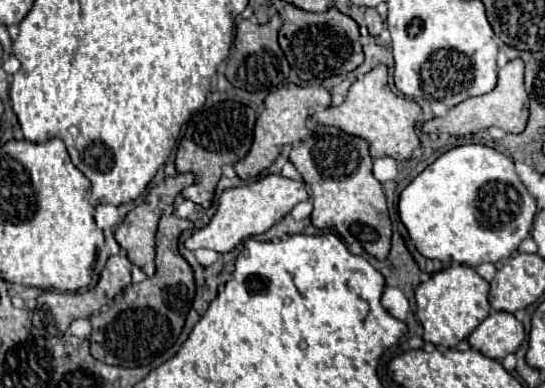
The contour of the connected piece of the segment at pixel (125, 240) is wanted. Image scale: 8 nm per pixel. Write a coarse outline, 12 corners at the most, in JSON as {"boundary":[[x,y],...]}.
{"boundary":[[192,173],[166,177],[118,225],[128,259],[154,275],[154,235]]}

